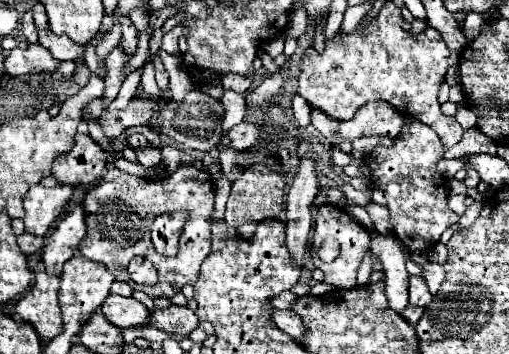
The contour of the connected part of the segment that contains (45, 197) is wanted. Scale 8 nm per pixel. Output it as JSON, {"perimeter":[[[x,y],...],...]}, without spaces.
{"perimeter":[[[35,184],[29,188],[25,204],[25,230],[35,236],[45,236],[51,224],[67,212],[67,206],[73,198],[73,186],[55,186],[45,188]]]}

